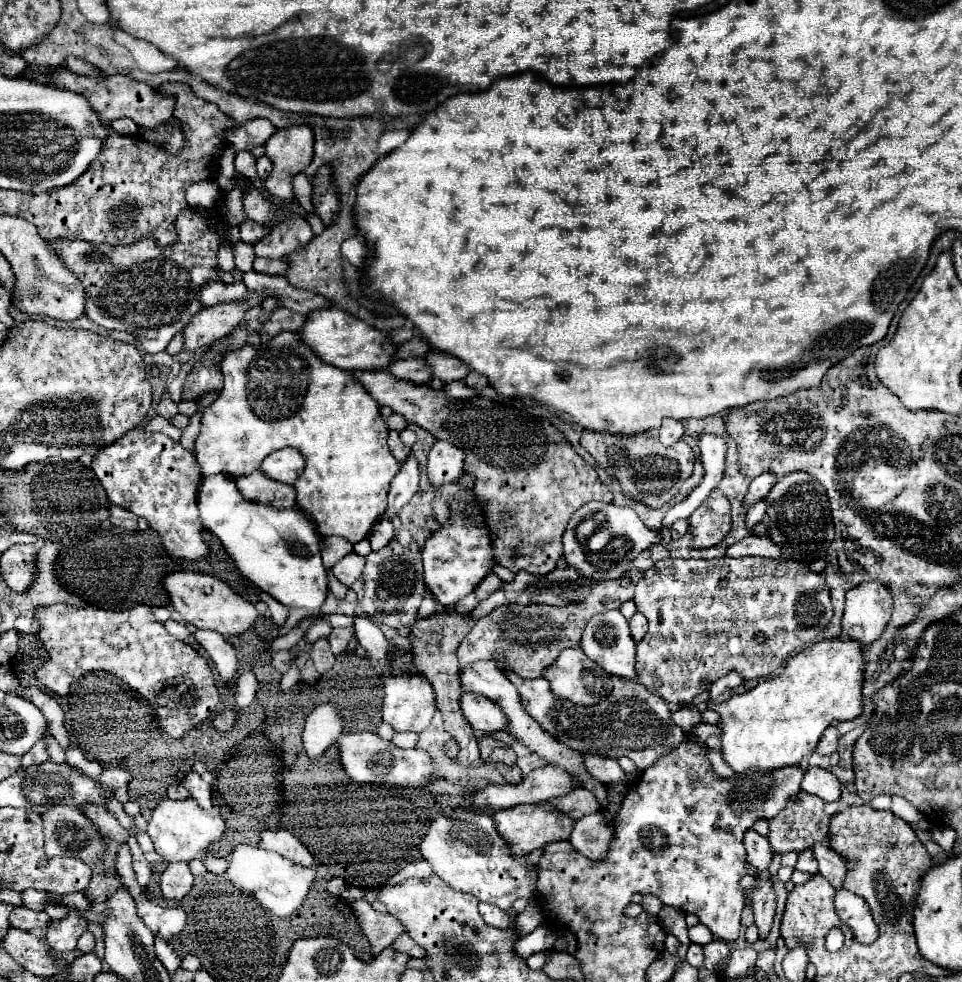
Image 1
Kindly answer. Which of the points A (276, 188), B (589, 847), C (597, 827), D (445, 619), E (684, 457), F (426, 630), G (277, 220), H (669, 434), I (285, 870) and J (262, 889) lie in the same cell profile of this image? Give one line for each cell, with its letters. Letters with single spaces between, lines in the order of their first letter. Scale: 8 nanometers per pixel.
A
B C
D F
E
G
H
I J

